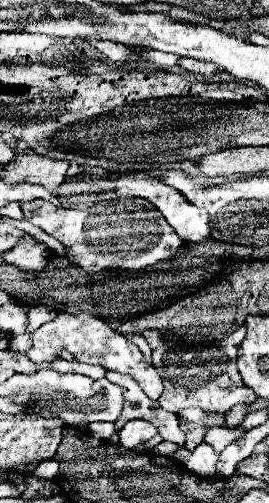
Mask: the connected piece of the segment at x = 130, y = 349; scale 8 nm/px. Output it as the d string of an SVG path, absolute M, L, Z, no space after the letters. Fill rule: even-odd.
M59 313L53 321L45 323L41 329L37 329L31 339L33 339L33 345L27 351L27 357L35 365L51 363L53 359L61 357L61 351L71 351L71 353L75 353L77 361L101 365L107 371L119 371L119 373L131 375L139 383L139 387L147 393L147 397L151 397L151 399L159 399L159 395L163 391L163 383L161 383L157 369L153 365L145 363L139 347L135 343L131 343L129 339L125 339L125 335L113 331L107 321L97 319L91 313L79 313L79 315Z

